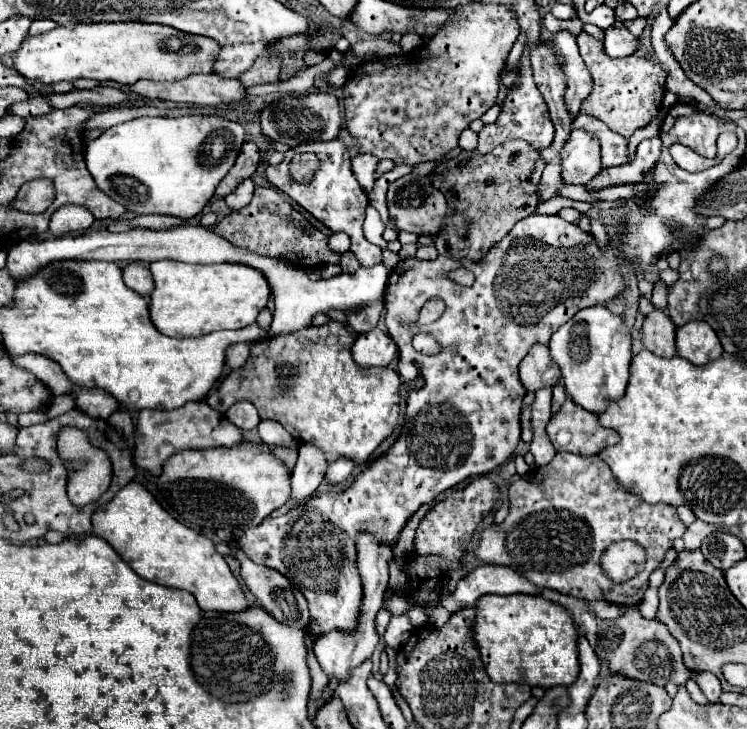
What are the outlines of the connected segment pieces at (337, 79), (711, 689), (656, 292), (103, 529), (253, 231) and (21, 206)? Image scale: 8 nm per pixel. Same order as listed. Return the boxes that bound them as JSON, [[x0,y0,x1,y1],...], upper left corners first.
[[328,67,348,87],[692,671,722,703],[651,280,667,309],[92,481,250,613],[212,187,340,271],[10,179,54,213]]

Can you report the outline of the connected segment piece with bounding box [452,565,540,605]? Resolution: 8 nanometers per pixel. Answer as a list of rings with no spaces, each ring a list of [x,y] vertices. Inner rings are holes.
[[[480,565],[458,581],[452,593],[452,599],[460,605],[474,605],[480,599],[480,595],[488,595],[488,593],[498,593],[498,595],[532,593],[536,595],[538,591],[540,589],[536,589],[526,579],[520,579],[520,575],[508,567]]]

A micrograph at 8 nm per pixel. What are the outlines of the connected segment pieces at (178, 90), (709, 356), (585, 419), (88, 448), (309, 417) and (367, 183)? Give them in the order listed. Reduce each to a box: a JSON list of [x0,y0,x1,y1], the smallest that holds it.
[[128,75,246,105],[676,321,724,365],[546,399,618,455],[58,427,112,507],[206,321,400,465],[352,153,378,193]]

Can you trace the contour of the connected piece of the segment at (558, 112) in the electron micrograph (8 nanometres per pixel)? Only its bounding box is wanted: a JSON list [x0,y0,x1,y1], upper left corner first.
[532,43,572,163]

